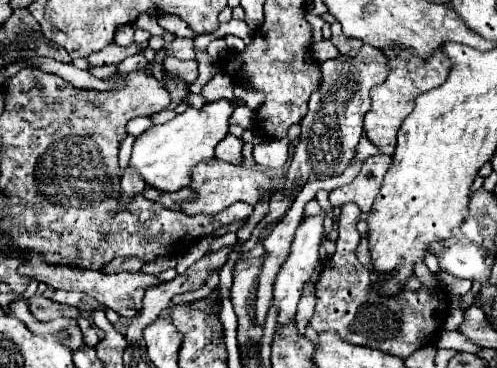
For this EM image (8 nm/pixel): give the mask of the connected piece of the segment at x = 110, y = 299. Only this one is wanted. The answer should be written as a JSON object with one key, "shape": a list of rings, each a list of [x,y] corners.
{"shape":[[[30,255],[28,261],[24,263],[24,267],[20,267],[22,275],[28,275],[36,281],[44,281],[54,289],[66,289],[66,291],[82,291],[86,295],[92,295],[100,305],[114,309],[118,315],[124,317],[134,317],[138,313],[138,309],[134,307],[134,293],[138,289],[150,289],[160,285],[156,275],[146,275],[142,271],[130,273],[130,271],[122,271],[122,273],[112,273],[112,275],[104,275],[100,271],[88,271],[82,267],[64,267],[64,265],[48,265],[44,263],[38,255]]]}

